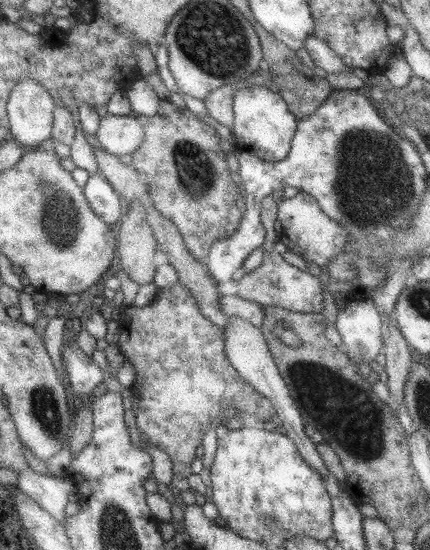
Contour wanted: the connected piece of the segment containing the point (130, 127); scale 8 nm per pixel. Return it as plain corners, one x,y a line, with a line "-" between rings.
107,114
99,118
99,127
92,139
100,149
120,158
131,155
142,143
143,130
133,114

